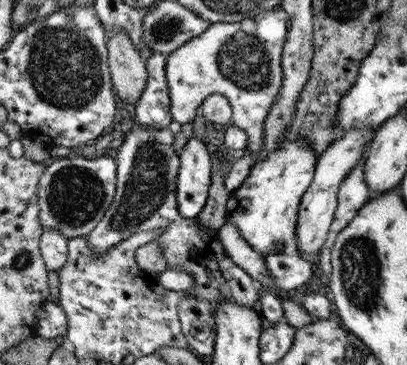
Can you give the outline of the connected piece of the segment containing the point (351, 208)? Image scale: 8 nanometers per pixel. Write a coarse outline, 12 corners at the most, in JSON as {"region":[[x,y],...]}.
{"region":[[365,158],[344,177],[317,269],[332,272],[331,251],[338,234],[369,200]]}

